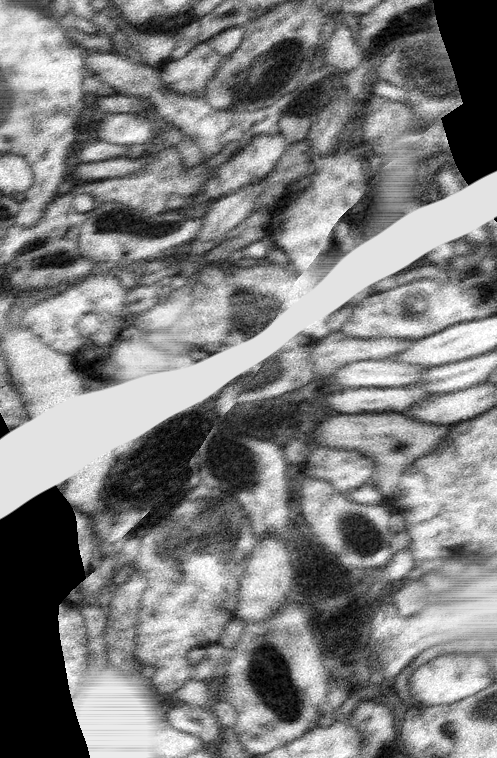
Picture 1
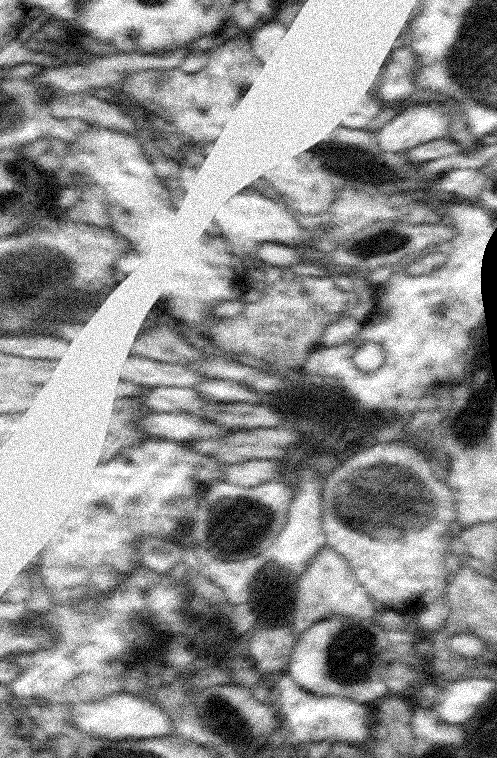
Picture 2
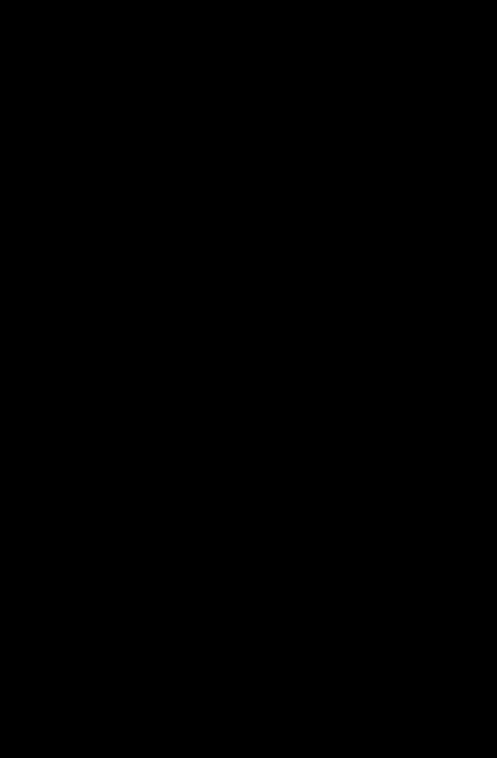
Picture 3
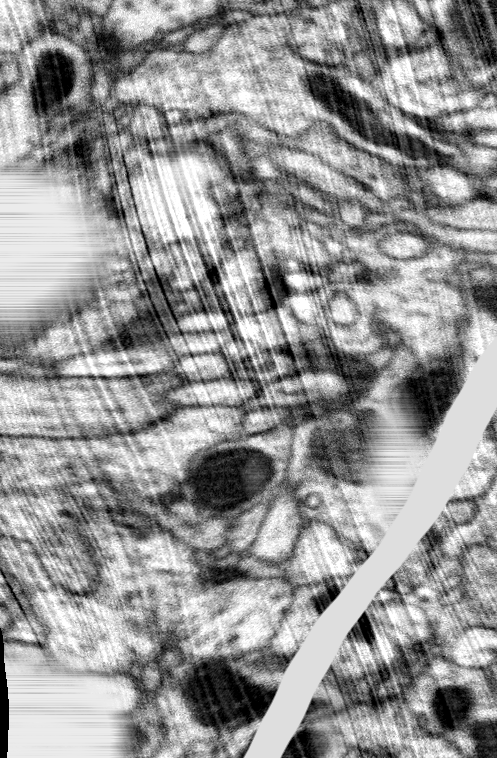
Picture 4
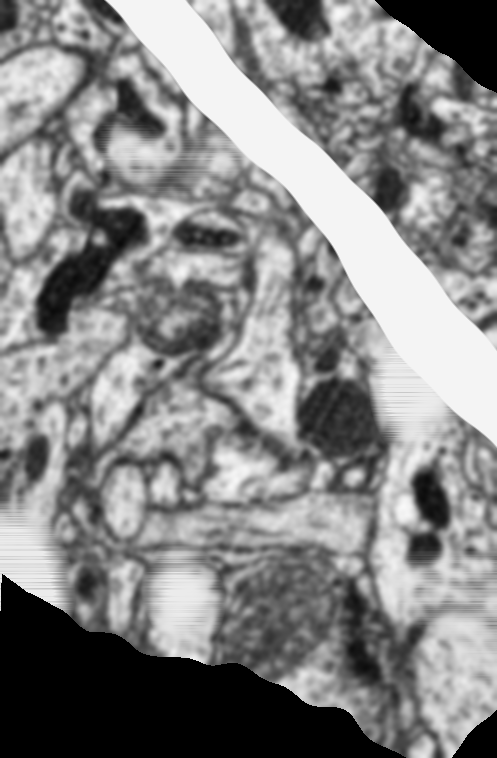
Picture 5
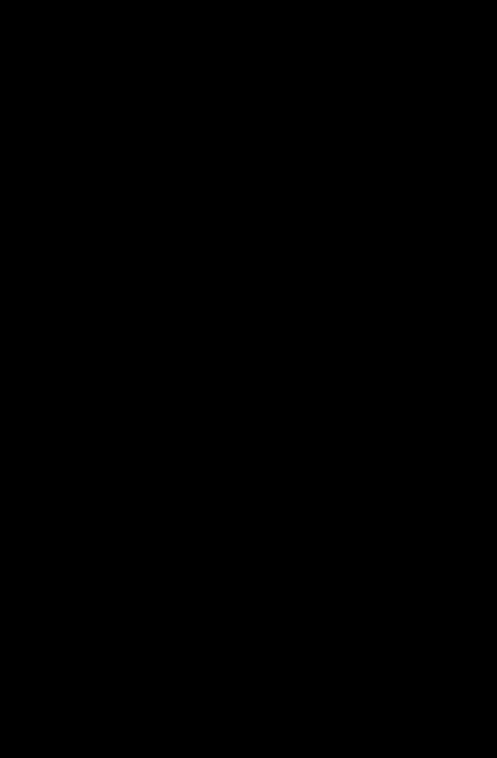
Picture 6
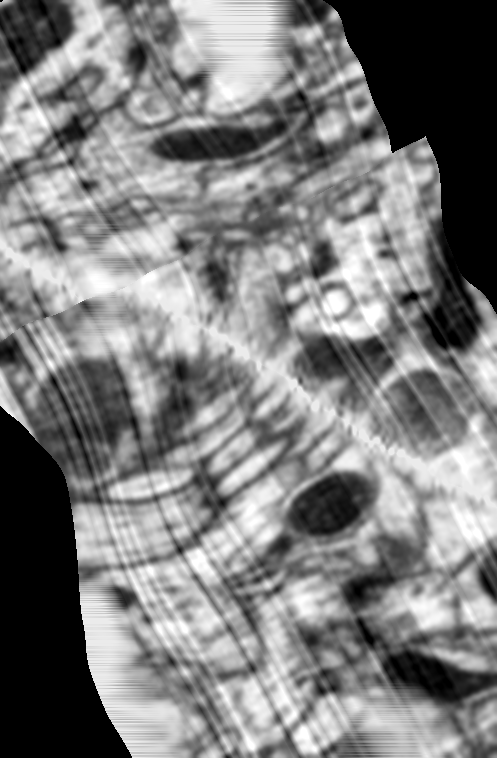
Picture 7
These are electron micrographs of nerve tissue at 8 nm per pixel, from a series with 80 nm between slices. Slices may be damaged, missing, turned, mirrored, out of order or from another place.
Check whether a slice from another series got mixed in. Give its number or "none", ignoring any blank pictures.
5

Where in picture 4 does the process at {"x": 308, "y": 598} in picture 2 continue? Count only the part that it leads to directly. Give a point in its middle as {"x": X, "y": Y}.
{"x": 321, "y": 553}

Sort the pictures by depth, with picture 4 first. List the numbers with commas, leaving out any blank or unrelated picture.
4, 7, 2, 1

